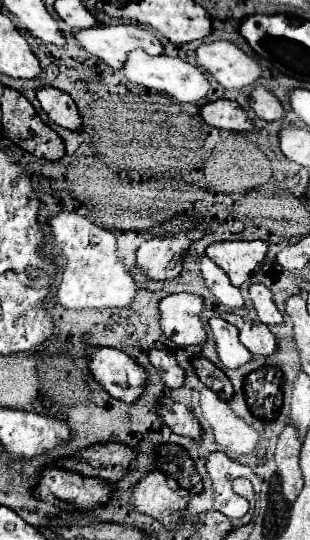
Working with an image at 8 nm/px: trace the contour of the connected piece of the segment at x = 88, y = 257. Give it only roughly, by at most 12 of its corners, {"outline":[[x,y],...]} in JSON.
{"outline":[[61,211],[47,219],[65,259],[53,303],[127,307],[133,277],[115,235]]}

